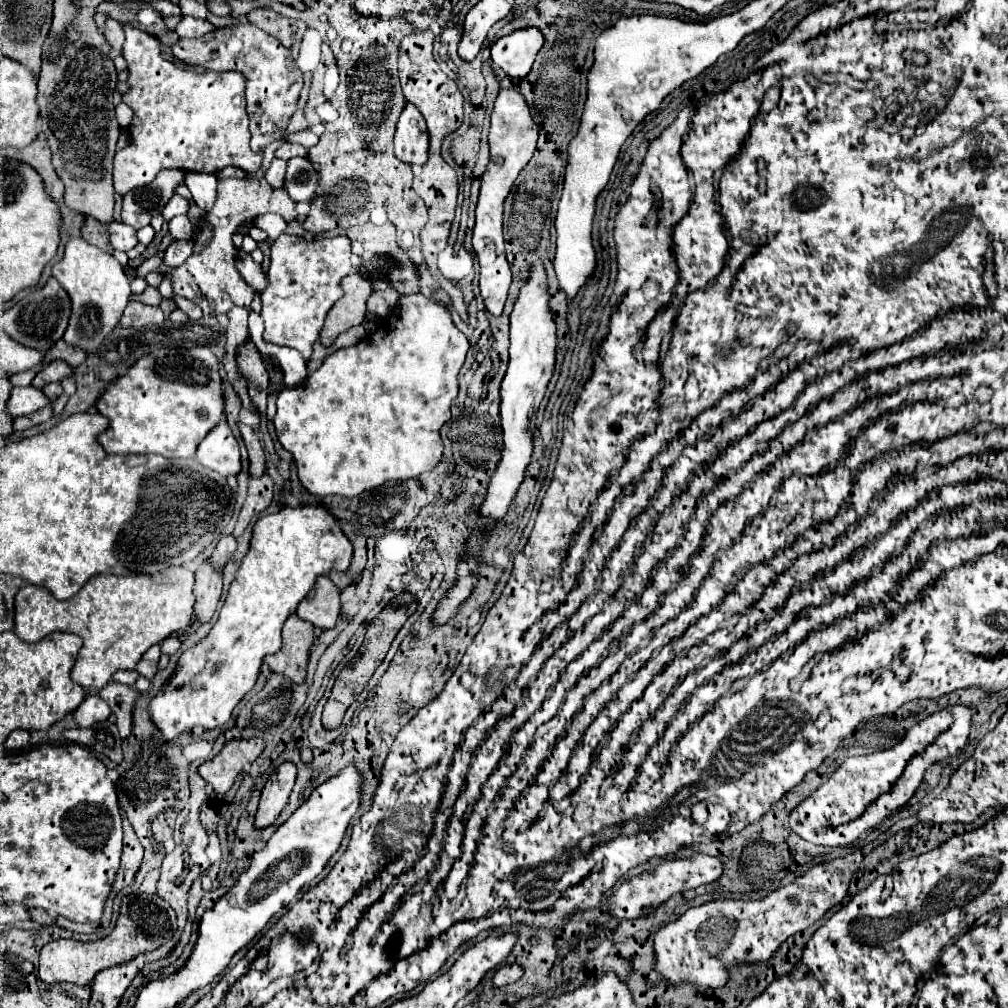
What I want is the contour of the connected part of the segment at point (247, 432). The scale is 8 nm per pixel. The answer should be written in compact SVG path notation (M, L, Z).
M237 423L239 431L241 431L241 437L245 441L245 447L247 447L247 453L249 453L249 471L253 477L261 477L265 473L265 453L263 453L263 447L257 439L257 435L253 433L251 427L243 425L243 423Z

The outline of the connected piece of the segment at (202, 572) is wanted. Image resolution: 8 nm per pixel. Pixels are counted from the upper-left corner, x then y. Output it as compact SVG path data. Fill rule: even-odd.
M211 559L203 561L201 567L195 571L195 615L197 621L207 623L217 607L223 589L223 575L221 569L213 567Z

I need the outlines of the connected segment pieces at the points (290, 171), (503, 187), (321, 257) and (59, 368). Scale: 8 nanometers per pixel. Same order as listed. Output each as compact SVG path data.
M293 157L287 163L285 189L295 201L313 201L319 187L319 175L307 157Z
M501 89L495 99L495 109L491 113L491 131L489 131L489 147L491 161L481 177L481 193L477 203L477 221L473 227L472 245L479 261L479 289L485 301L485 309L493 315L501 315L507 291L511 285L511 269L505 257L505 241L503 241L503 203L519 175L519 171L529 163L535 151L539 135L539 125L533 121L525 99L513 89Z
M279 235L271 247L271 267L267 287L261 293L267 343L297 349L305 361L311 361L313 343L319 341L325 315L335 301L343 297L341 279L351 273L351 239L321 237L303 239L299 235Z
M53 359L43 371L39 371L39 373L35 375L33 385L41 389L45 383L53 383L53 381L59 381L59 379L71 375L71 371L73 371L73 367L71 367L67 361L63 361L63 359Z

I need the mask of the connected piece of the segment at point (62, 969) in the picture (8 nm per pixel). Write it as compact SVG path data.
M125 895L121 899L119 919L115 929L97 941L81 943L75 939L57 939L47 943L41 949L39 959L39 979L43 983L75 983L75 985L91 985L93 977L113 965L125 963L135 959L139 953L147 953L157 949L159 945L167 943L177 929L175 911L167 901L163 901L157 895Z

